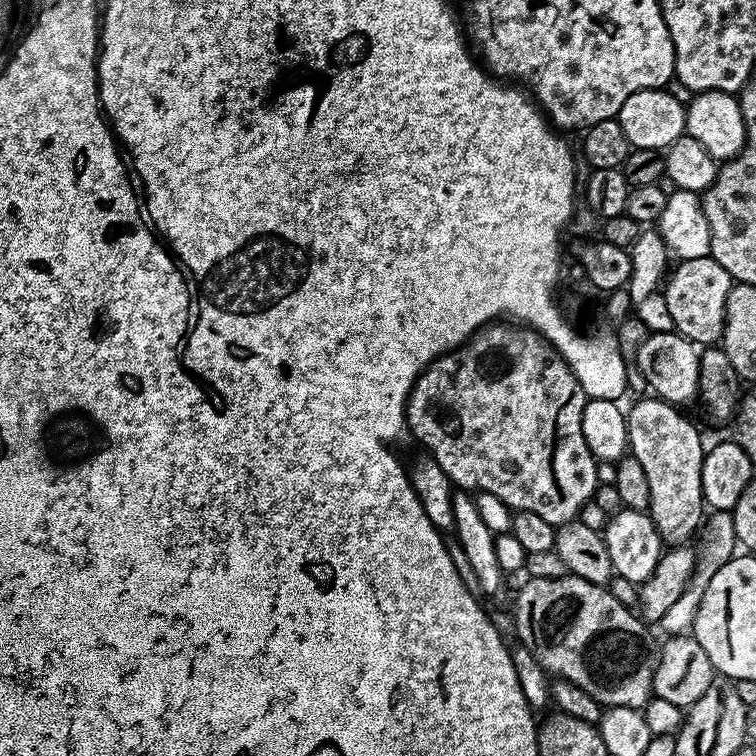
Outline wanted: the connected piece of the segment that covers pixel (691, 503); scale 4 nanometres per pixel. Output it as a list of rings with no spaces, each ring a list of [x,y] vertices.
[[[660,422],[653,430],[646,424],[640,425],[637,430],[635,427],[632,454],[642,463],[642,470],[649,479],[651,506],[648,513],[658,532],[662,527],[691,527],[699,531],[706,512],[701,476],[705,451],[706,446],[702,444],[697,428],[690,422]]]

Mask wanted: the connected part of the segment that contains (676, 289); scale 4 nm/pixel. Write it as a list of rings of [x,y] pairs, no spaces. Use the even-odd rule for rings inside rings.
[[[711,256],[679,261],[665,281],[662,293],[675,331],[700,346],[717,343],[724,334],[726,298],[733,279]]]

